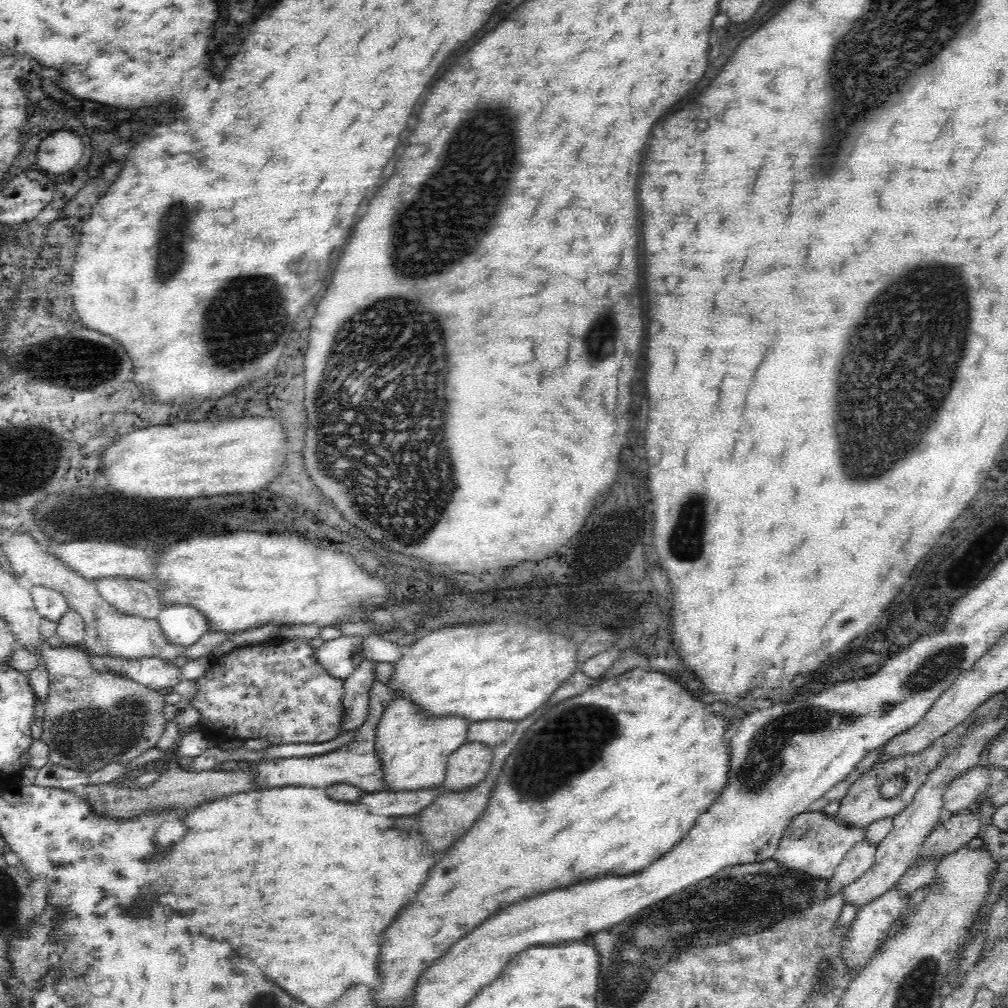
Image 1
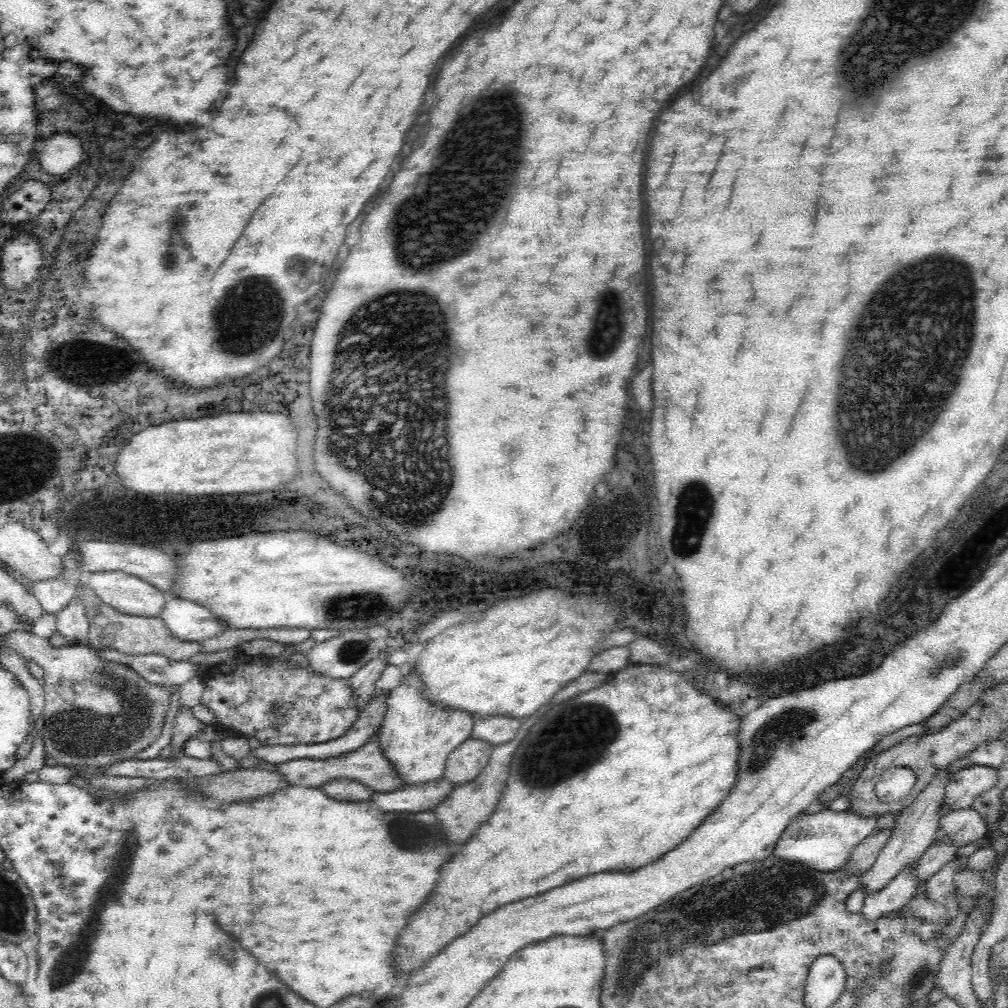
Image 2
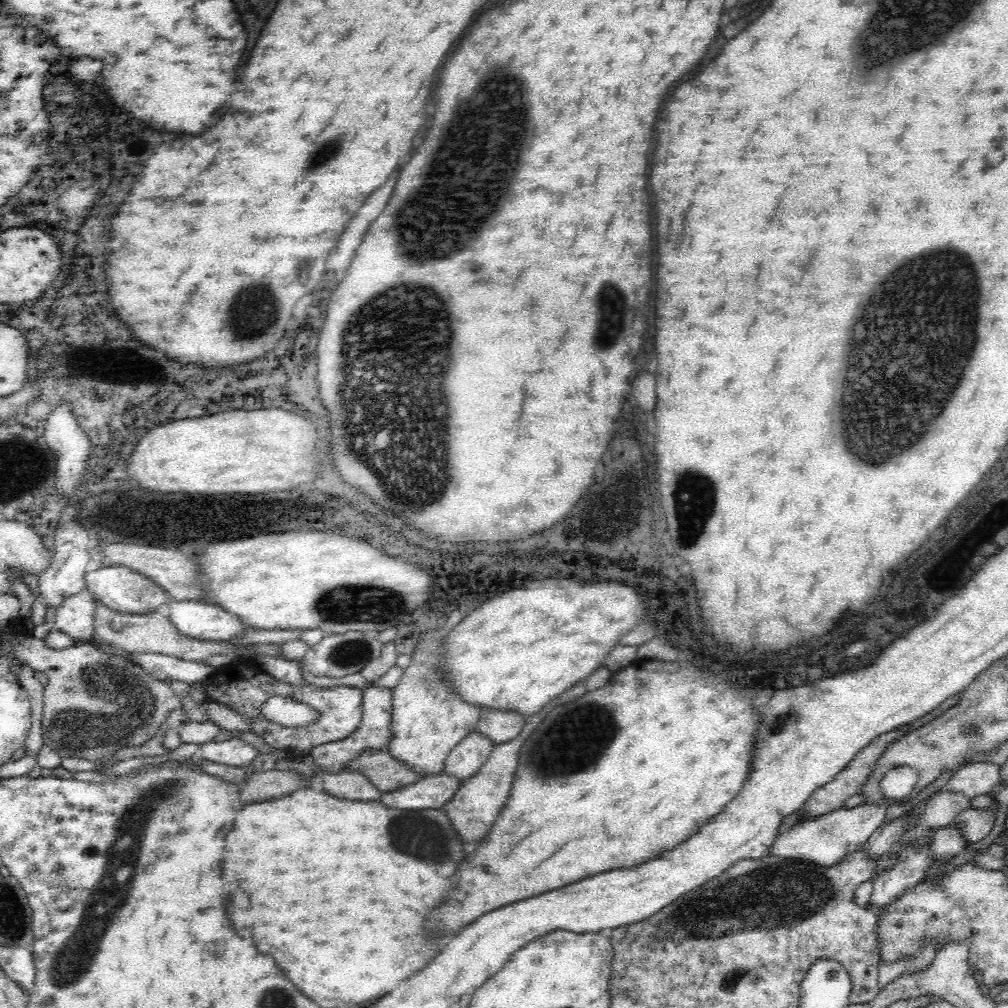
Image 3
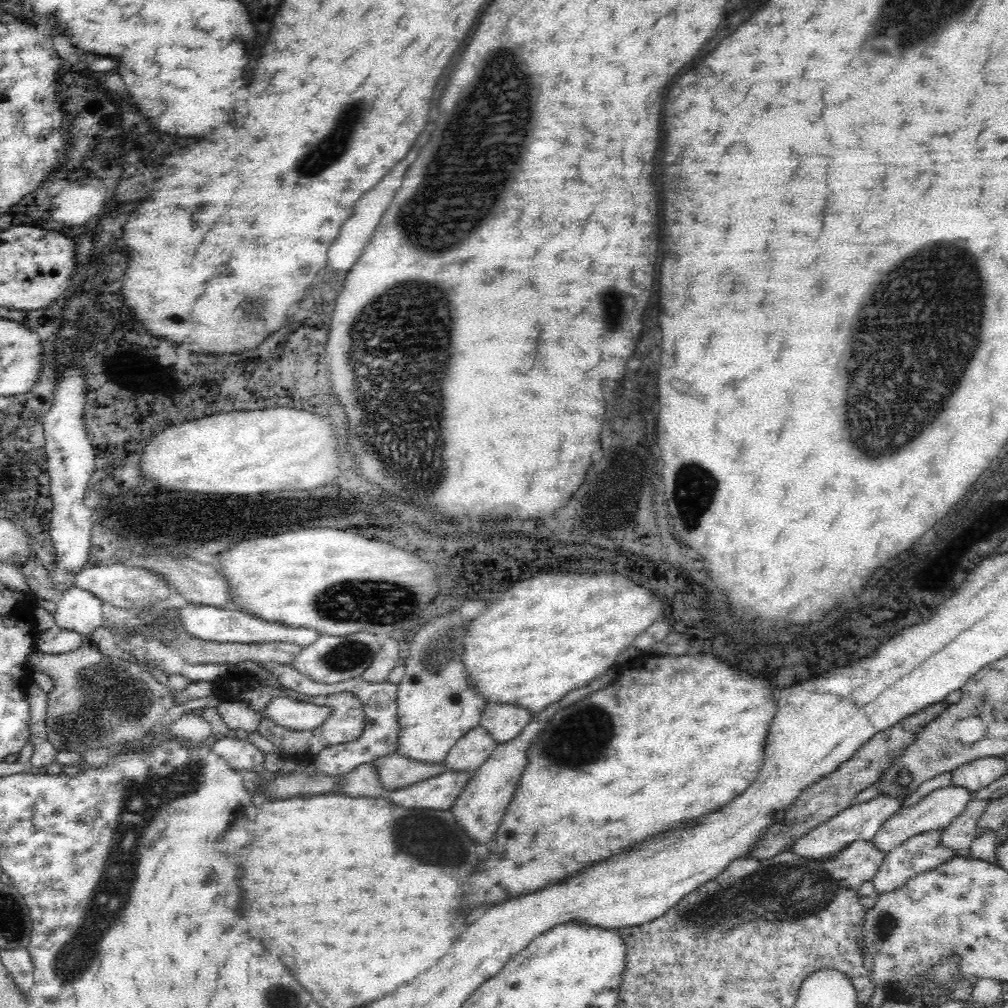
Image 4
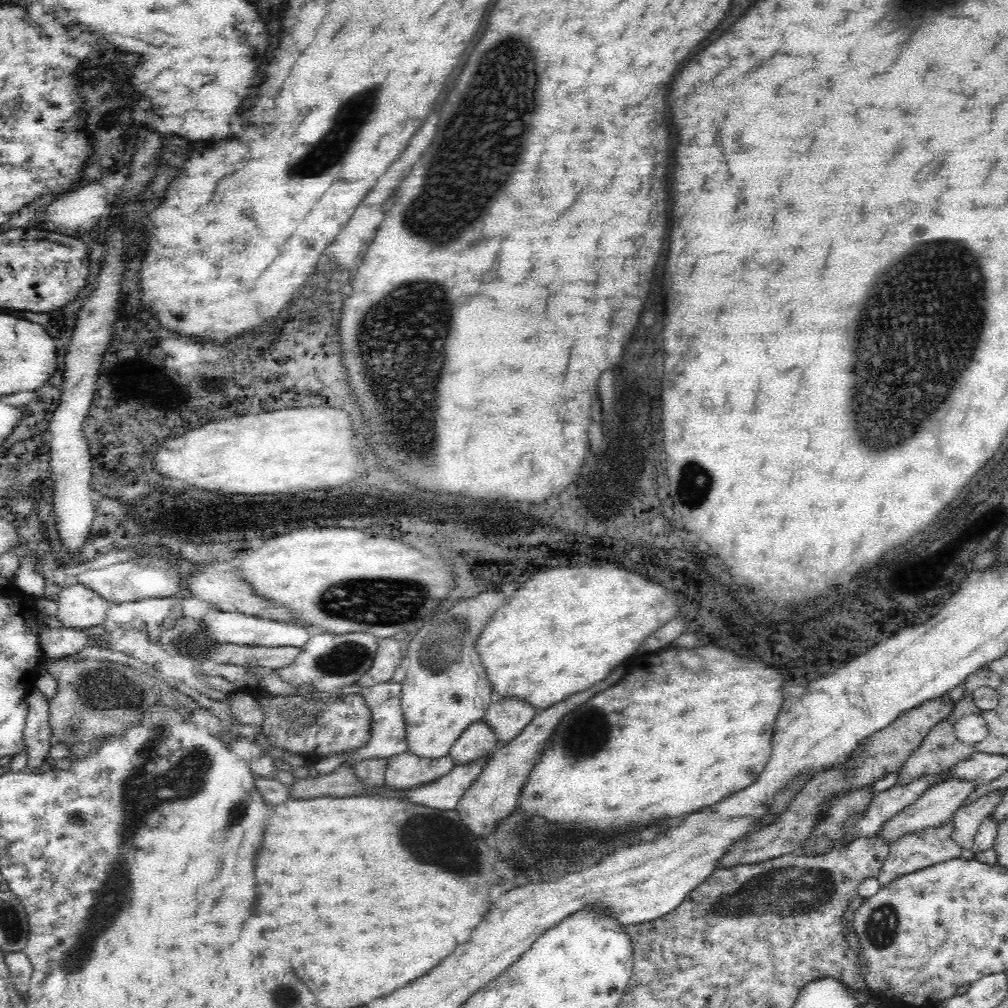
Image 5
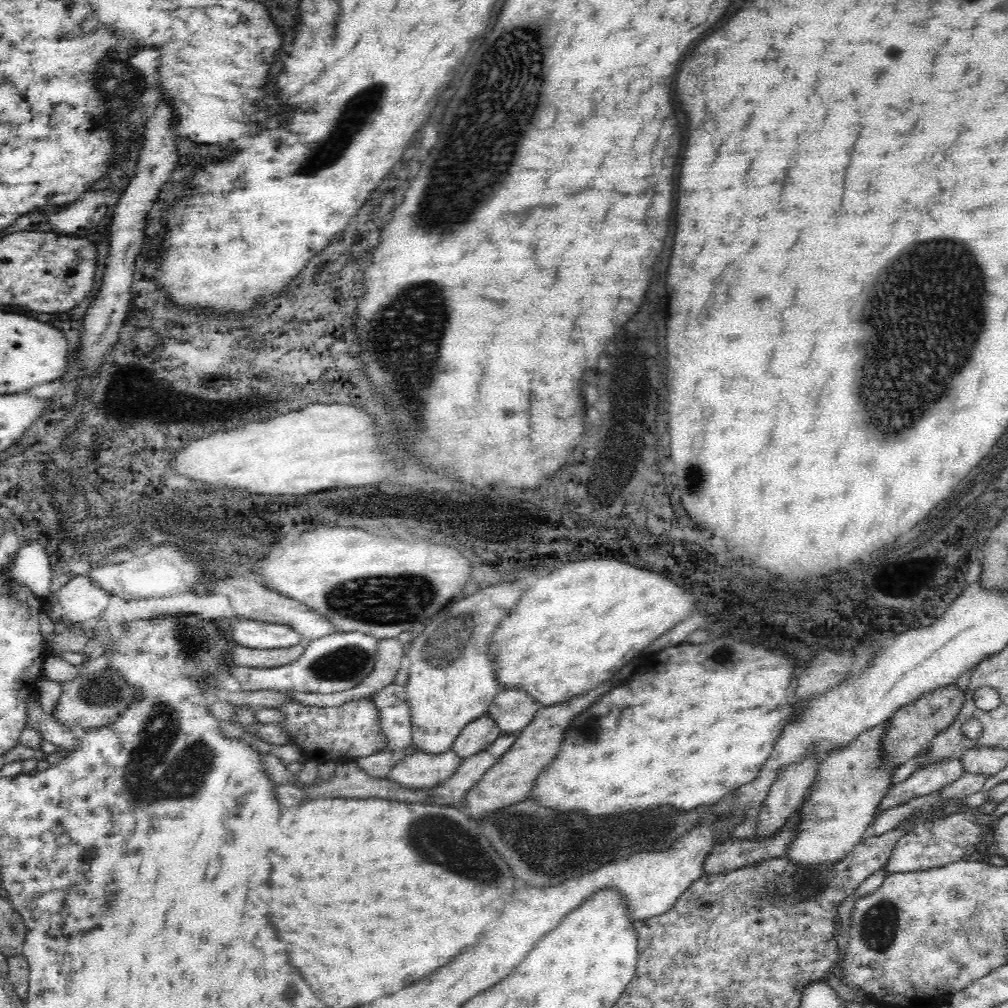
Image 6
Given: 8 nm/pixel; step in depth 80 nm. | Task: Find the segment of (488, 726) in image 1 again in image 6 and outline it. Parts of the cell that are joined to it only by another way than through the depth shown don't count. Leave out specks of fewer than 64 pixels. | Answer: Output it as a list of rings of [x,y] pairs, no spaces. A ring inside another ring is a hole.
[[[503,689],[487,709],[502,733],[519,734],[528,726],[542,705],[520,689]]]

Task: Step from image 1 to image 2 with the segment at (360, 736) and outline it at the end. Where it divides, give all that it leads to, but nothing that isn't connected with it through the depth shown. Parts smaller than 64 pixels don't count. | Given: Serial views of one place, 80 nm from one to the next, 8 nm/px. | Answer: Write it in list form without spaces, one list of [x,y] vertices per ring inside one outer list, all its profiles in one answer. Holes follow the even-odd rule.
[[[376,738],[369,739],[361,747],[347,755],[337,756],[331,759],[298,758],[293,761],[280,763],[278,773],[285,778],[289,784],[304,786],[308,788],[321,788],[324,782],[336,778],[351,778],[353,781],[361,782],[376,793],[394,792],[404,786],[405,781],[393,770],[393,765],[384,756]]]

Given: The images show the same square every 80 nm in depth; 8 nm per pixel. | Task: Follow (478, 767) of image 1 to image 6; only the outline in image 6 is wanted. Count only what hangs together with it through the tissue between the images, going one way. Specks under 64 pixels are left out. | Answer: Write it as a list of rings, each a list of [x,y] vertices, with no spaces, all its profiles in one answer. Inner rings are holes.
[[[484,712],[482,716],[464,726],[456,737],[452,749],[463,760],[468,756],[478,754],[480,750],[484,750],[501,733],[501,730],[497,728],[496,721],[488,715],[488,712]]]

